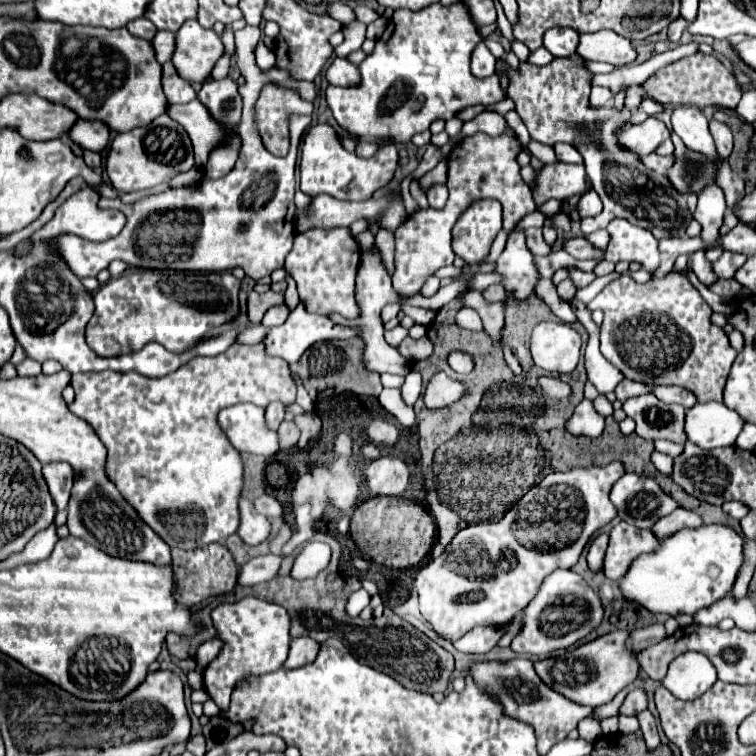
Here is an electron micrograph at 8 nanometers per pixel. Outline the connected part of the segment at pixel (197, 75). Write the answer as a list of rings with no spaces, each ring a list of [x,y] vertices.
[[[196,20],[184,22],[176,32],[176,52],[172,62],[178,74],[188,82],[204,82],[218,58],[224,54],[224,44],[214,30],[202,28]]]

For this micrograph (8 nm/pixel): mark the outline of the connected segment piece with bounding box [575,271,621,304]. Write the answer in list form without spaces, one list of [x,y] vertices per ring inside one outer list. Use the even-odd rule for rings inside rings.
[[[616,271],[612,272],[603,277],[597,277],[592,283],[590,283],[585,288],[577,290],[575,297],[580,301],[588,304],[591,302],[597,294],[611,281],[619,278],[621,274]]]

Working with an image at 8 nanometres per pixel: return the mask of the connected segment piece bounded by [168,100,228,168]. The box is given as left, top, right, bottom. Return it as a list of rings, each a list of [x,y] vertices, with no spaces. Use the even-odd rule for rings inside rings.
[[[192,100],[182,106],[170,106],[168,116],[184,126],[192,140],[192,150],[197,167],[206,165],[209,153],[224,144],[225,128],[216,122],[200,100]]]

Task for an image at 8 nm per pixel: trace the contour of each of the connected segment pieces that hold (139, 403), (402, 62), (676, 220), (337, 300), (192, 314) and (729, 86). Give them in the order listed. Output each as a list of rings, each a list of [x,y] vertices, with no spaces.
[[[232,344],[224,354],[214,356],[214,358],[194,358],[192,362],[186,362],[184,366],[180,366],[180,370],[176,370],[176,372],[164,376],[164,378],[146,378],[146,376],[136,374],[136,372],[112,372],[112,370],[108,370],[108,372],[84,372],[84,374],[74,374],[72,376],[72,386],[76,390],[76,398],[74,398],[72,404],[68,404],[68,408],[76,416],[80,416],[88,424],[92,424],[92,428],[96,430],[96,434],[100,436],[100,440],[108,448],[106,472],[108,472],[110,480],[118,486],[122,496],[138,510],[140,518],[144,522],[148,522],[148,526],[156,534],[160,534],[168,546],[172,546],[172,548],[178,546],[182,550],[194,550],[194,548],[210,544],[210,542],[226,542],[226,538],[236,534],[236,530],[240,526],[238,500],[240,500],[240,494],[242,494],[242,488],[244,488],[244,464],[242,464],[240,452],[228,442],[226,434],[220,430],[220,426],[216,422],[216,414],[222,408],[234,406],[234,404],[240,404],[240,402],[250,402],[250,404],[266,408],[274,400],[280,400],[284,404],[292,404],[296,400],[296,384],[290,376],[288,362],[284,362],[282,358],[270,358],[264,350],[264,344],[256,344],[256,346]]]
[[[436,2],[416,12],[406,8],[394,10],[388,30],[376,42],[374,52],[360,64],[362,82],[352,88],[328,86],[326,90],[328,106],[334,112],[334,118],[340,124],[340,128],[358,138],[356,154],[360,158],[374,156],[382,148],[380,146],[382,138],[390,138],[392,144],[408,144],[414,134],[428,130],[436,118],[450,120],[468,106],[474,106],[474,104],[488,106],[506,98],[504,90],[500,88],[498,76],[480,80],[480,78],[474,78],[470,72],[470,54],[474,46],[482,40],[482,36],[478,34],[476,24],[470,18],[464,18],[464,8],[466,6],[462,2],[452,4],[448,8]]]
[[[578,54],[566,56],[566,58],[554,58],[550,64],[546,66],[536,66],[536,64],[522,64],[520,70],[510,68],[510,88],[508,88],[508,96],[516,102],[518,108],[518,116],[524,120],[530,136],[538,142],[552,142],[552,146],[556,142],[570,142],[572,146],[576,146],[576,150],[582,154],[584,158],[584,166],[588,170],[588,178],[592,182],[592,188],[598,192],[598,196],[604,202],[604,210],[594,216],[594,218],[582,218],[582,232],[584,236],[602,230],[608,226],[608,222],[612,222],[612,218],[624,218],[640,228],[644,228],[644,224],[688,224],[690,222],[690,210],[686,206],[686,198],[684,194],[680,194],[678,190],[672,188],[672,184],[668,182],[666,176],[656,174],[648,168],[644,168],[638,160],[636,154],[622,150],[616,144],[616,136],[614,130],[616,126],[626,122],[626,114],[624,112],[616,112],[614,106],[606,104],[602,108],[590,108],[588,104],[588,96],[591,93],[592,74],[588,72],[586,66],[578,64],[584,62]]]
[[[348,226],[342,228],[314,228],[306,234],[298,234],[294,248],[286,258],[284,270],[294,278],[300,300],[308,306],[308,312],[330,314],[338,312],[344,318],[358,318],[360,308],[354,298],[354,276],[360,262],[360,246],[350,234]]]
[[[142,270],[124,274],[120,278],[108,280],[94,294],[96,312],[90,326],[86,328],[88,346],[100,356],[118,356],[138,352],[148,342],[158,342],[170,352],[184,352],[196,342],[200,342],[210,328],[230,322],[238,314],[238,290],[240,280],[232,272],[162,272],[162,270]]]
[[[698,52],[694,56],[676,60],[670,66],[660,68],[644,84],[630,86],[626,90],[626,100],[624,100],[626,110],[636,110],[644,98],[652,98],[660,104],[674,104],[674,106],[692,104],[692,106],[698,106],[700,110],[704,110],[708,106],[736,110],[736,106],[742,98],[742,88],[740,88],[736,76],[716,56]]]

